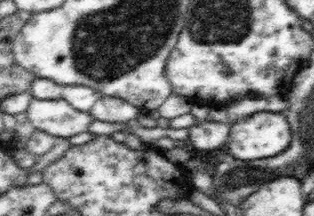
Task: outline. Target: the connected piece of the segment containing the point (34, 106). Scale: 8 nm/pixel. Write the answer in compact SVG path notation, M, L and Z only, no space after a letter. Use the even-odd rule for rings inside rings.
M62 97L50 100L33 98L26 109L26 115L31 128L63 138L85 133L95 121L90 112L75 109Z

